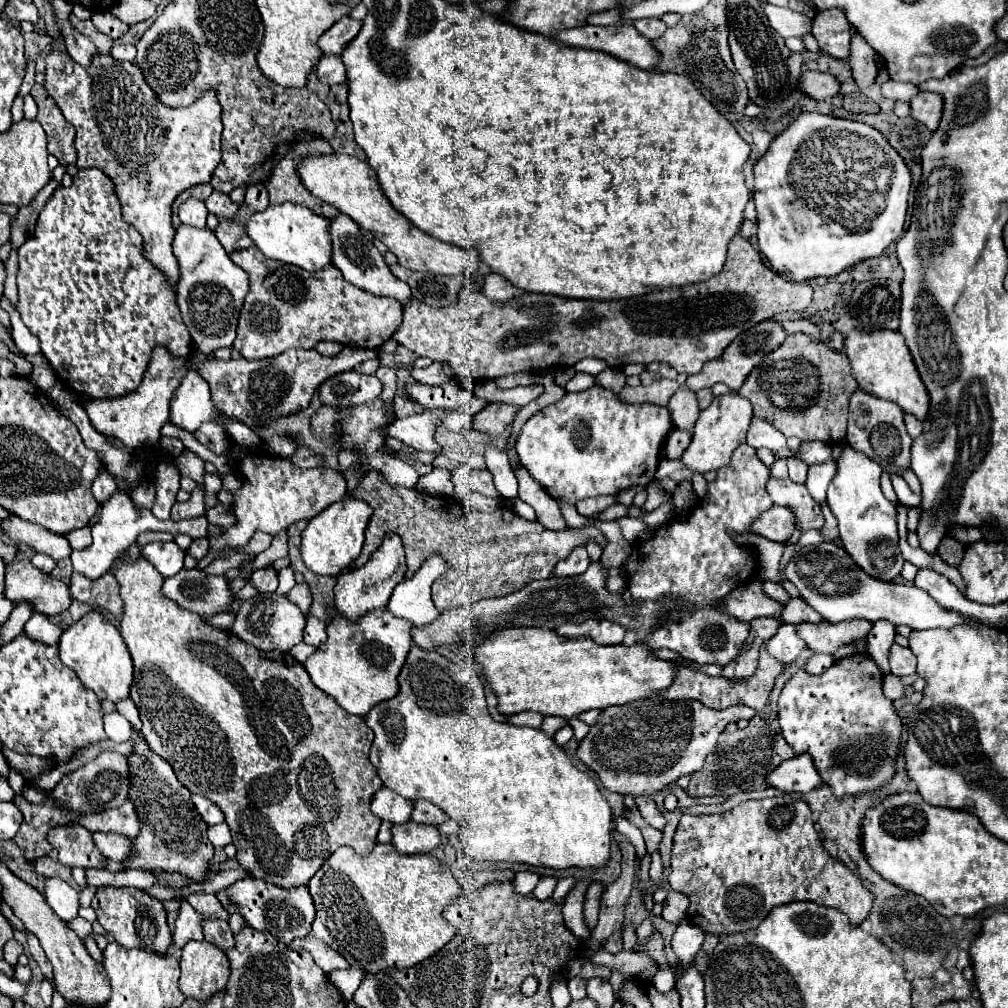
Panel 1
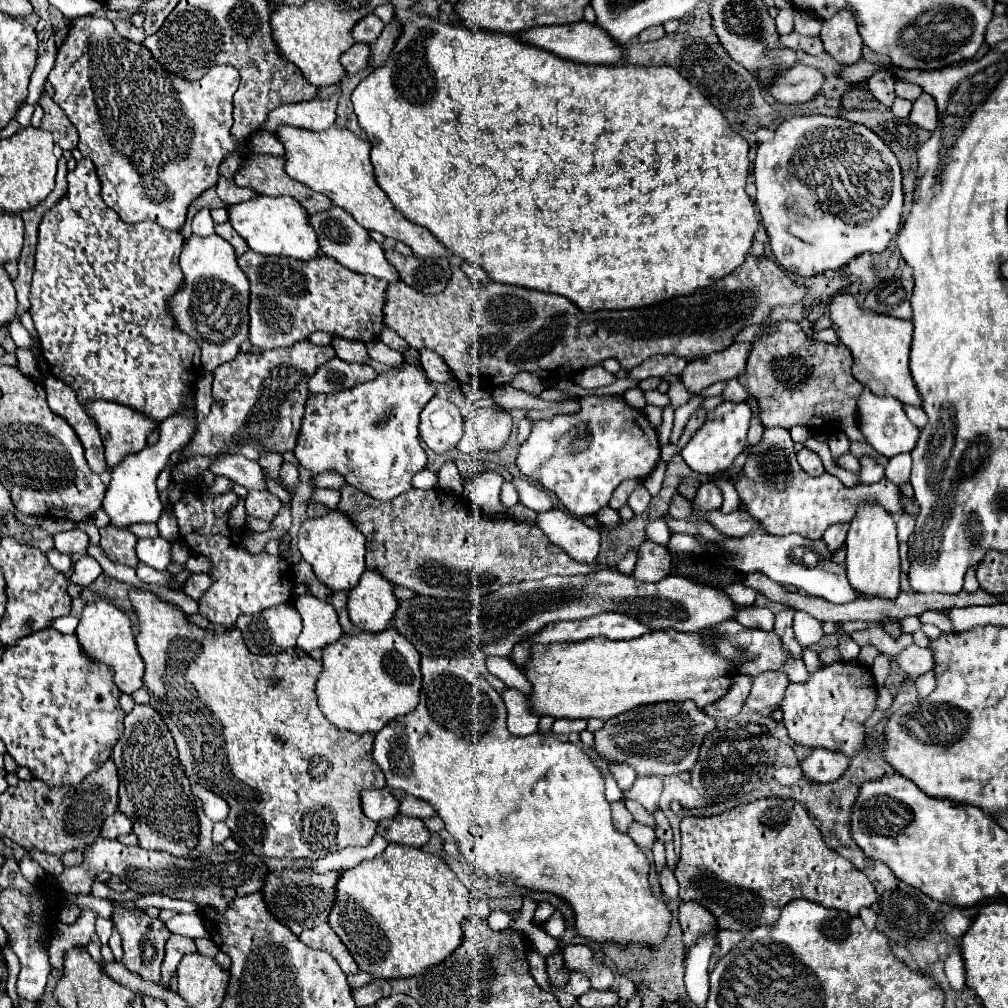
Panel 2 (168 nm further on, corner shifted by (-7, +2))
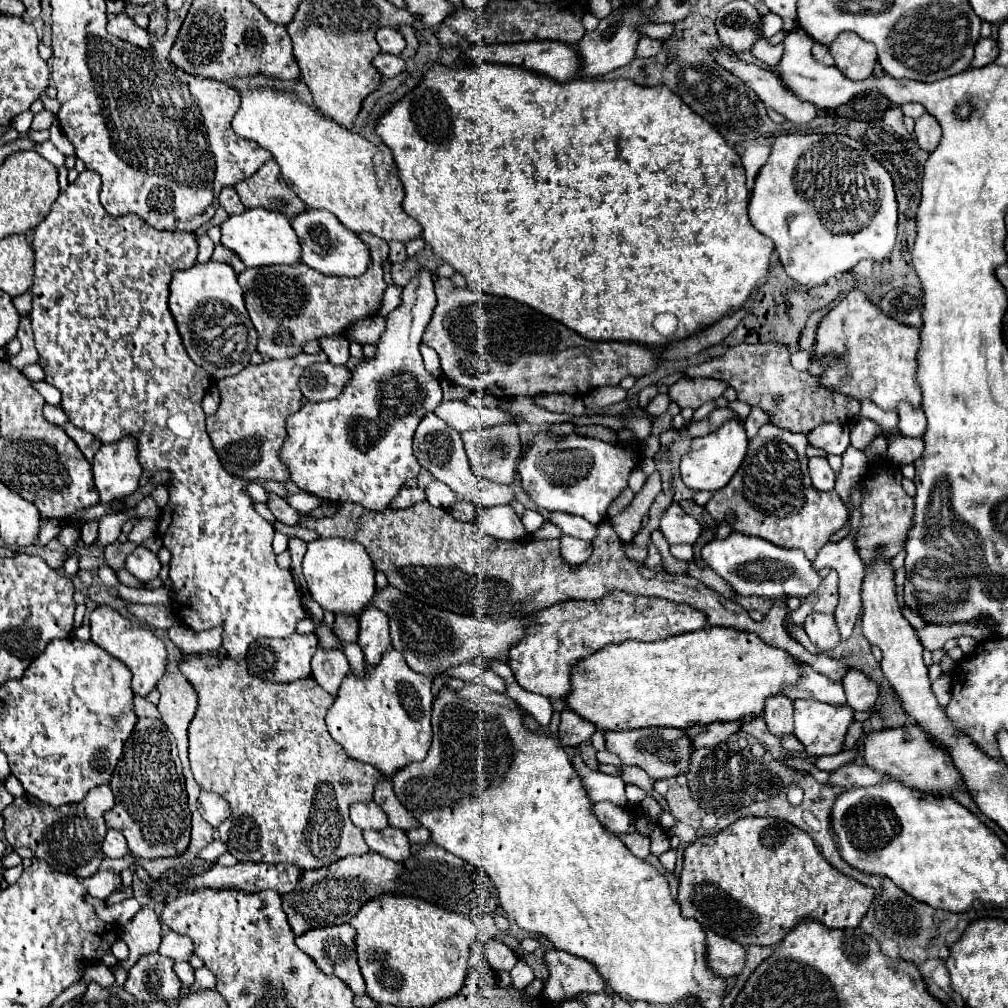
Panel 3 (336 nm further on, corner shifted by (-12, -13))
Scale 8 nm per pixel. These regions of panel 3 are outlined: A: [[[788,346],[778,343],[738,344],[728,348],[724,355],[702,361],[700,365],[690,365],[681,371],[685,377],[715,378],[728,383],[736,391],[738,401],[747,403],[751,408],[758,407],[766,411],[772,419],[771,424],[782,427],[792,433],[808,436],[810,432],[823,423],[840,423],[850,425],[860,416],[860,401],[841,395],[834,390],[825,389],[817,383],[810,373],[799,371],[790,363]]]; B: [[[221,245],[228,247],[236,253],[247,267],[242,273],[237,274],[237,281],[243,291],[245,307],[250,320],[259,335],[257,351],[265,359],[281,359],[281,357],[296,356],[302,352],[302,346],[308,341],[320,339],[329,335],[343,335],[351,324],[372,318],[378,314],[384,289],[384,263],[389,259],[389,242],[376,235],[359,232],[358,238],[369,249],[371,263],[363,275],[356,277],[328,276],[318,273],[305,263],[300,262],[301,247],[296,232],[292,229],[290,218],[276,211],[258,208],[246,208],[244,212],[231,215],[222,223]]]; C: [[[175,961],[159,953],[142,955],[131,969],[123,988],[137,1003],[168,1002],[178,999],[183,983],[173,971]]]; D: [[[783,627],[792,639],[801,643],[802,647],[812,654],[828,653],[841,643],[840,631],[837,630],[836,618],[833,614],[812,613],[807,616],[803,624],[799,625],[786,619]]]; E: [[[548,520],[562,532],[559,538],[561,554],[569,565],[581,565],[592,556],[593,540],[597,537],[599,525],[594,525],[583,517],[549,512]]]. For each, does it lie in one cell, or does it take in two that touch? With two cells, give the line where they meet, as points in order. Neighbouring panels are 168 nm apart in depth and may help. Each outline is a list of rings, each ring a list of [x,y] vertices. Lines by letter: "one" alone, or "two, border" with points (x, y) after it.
A: one
B: two, border (299, 262), (292, 264), (266, 264), (247, 268)
C: one
D: two, border (803, 624), (805, 633), (817, 651)
E: two, border (563, 534), (570, 534), (592, 542)

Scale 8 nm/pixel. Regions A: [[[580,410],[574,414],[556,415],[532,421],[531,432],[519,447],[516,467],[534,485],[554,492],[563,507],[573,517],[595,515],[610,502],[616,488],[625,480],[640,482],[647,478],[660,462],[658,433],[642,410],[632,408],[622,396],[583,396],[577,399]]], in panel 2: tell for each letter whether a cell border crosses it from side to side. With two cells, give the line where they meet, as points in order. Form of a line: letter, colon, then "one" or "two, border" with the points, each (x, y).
A: one

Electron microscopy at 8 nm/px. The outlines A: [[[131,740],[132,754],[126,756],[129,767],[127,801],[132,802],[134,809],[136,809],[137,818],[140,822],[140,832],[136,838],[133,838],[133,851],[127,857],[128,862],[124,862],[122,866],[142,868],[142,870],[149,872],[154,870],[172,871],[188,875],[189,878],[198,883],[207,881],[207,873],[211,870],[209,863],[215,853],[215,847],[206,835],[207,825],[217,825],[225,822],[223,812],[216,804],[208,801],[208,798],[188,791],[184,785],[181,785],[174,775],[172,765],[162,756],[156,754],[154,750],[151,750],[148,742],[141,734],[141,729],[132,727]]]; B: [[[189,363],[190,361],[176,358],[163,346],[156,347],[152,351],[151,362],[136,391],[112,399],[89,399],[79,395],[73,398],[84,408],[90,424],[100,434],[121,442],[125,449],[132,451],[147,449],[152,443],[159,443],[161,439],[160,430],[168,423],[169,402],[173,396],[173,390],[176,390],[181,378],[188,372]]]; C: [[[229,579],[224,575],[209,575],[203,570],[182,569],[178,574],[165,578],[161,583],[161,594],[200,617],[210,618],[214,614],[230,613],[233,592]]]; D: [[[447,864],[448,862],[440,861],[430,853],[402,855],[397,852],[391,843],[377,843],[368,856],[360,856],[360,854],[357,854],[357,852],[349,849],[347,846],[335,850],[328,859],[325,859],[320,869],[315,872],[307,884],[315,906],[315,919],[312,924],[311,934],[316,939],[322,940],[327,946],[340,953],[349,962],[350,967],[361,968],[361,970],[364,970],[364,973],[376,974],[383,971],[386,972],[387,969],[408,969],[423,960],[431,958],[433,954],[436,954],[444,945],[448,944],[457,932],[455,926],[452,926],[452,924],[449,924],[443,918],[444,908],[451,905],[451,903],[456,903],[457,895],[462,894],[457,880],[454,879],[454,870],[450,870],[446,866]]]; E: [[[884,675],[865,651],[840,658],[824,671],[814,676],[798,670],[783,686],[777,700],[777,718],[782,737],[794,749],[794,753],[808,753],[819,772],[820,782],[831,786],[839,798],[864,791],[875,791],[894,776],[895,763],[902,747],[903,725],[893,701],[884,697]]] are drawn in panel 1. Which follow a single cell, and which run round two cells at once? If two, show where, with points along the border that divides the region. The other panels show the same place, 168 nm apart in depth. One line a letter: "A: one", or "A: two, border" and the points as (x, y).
A: two, border (192, 792), (190, 801), (201, 819), (207, 824)
B: one
C: one
D: one
E: one

